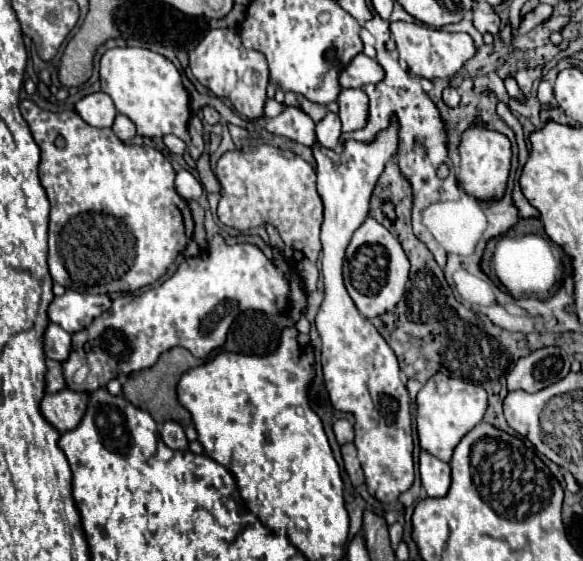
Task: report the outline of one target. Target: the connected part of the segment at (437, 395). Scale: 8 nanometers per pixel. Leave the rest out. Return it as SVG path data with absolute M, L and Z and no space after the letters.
M434 375L416 397L418 415L416 415L416 431L420 439L420 447L432 453L442 461L450 461L454 447L458 441L482 421L486 411L486 391L472 383L464 383L460 379L450 379L446 375Z

